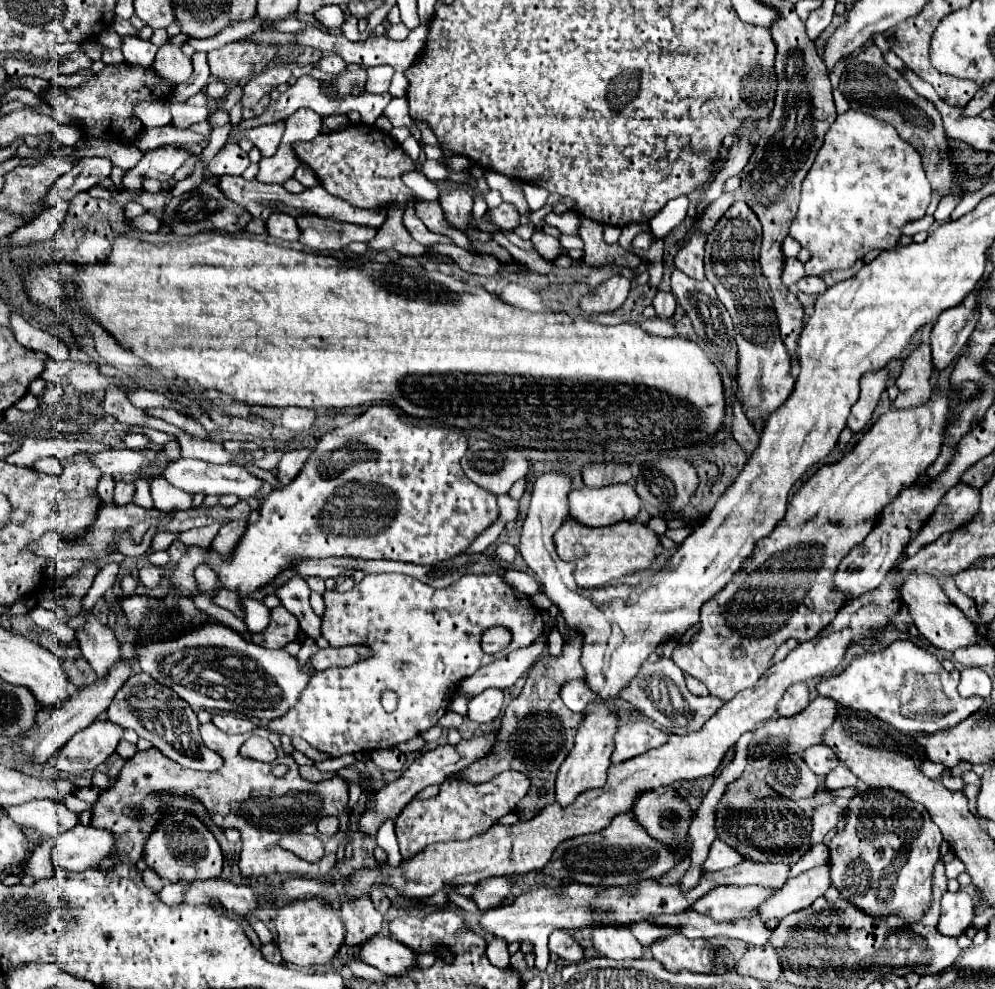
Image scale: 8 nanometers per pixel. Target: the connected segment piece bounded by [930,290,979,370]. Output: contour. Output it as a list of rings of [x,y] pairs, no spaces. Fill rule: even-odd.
[[[978,290],[966,296],[966,302],[946,310],[934,324],[930,346],[932,358],[938,370],[944,370],[952,360],[956,360],[966,348],[979,320]]]

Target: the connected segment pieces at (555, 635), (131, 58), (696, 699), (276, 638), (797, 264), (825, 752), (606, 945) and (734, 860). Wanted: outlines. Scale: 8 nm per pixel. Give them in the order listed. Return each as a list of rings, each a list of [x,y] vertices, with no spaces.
[[[556,626],[550,630],[550,636],[548,636],[548,646],[552,646],[552,648],[548,650],[548,656],[550,656],[550,658],[558,658],[558,654],[562,652],[564,640],[562,640],[562,636],[560,636],[560,632],[558,632],[558,628],[556,628]]]
[[[126,36],[124,44],[122,44],[122,54],[124,54],[126,62],[136,64],[136,66],[150,66],[156,56],[156,50],[158,48],[152,42],[132,38],[132,36]]]
[[[660,658],[656,664],[642,664],[638,676],[630,682],[626,690],[622,690],[622,700],[630,702],[632,706],[638,706],[638,712],[648,716],[654,724],[658,724],[662,730],[672,732],[672,734],[690,734],[694,730],[700,730],[704,722],[718,712],[718,708],[724,706],[720,698],[714,696],[694,696],[686,688],[686,678],[682,670],[668,658]]]
[[[276,606],[270,610],[268,628],[262,634],[250,632],[250,638],[268,648],[284,648],[288,642],[296,640],[300,632],[302,630],[298,626],[298,620],[284,606]]]
[[[786,258],[784,260],[784,272],[782,272],[782,282],[790,288],[794,288],[794,284],[798,280],[802,280],[806,276],[804,264],[798,258]]]
[[[816,744],[816,746],[806,748],[802,752],[802,758],[808,764],[808,768],[818,776],[826,776],[828,772],[832,772],[838,766],[836,754],[826,744]]]
[[[598,926],[592,934],[594,946],[608,958],[626,960],[626,958],[644,958],[646,948],[630,934],[628,928],[612,928],[612,926]]]
[[[714,840],[712,846],[710,846],[710,854],[706,858],[706,862],[700,866],[700,872],[718,872],[718,870],[724,870],[724,868],[732,868],[732,866],[738,866],[742,862],[750,860],[748,856],[744,854],[736,854],[732,852],[732,848],[722,842],[722,840]]]

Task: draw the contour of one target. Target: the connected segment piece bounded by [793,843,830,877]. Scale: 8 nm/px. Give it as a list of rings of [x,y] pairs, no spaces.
[[[820,843],[811,847],[800,860],[793,865],[793,877],[798,876],[806,870],[812,869],[829,860],[829,848],[826,844]]]

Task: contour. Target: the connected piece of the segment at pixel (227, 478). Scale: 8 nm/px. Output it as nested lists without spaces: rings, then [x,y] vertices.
[[[180,458],[178,462],[168,462],[162,466],[162,476],[176,488],[184,490],[184,492],[206,492],[206,494],[236,494],[240,500],[248,500],[260,494],[264,480],[256,478],[254,474],[250,474],[246,468],[242,466],[234,466],[234,464],[224,464],[224,466],[216,466],[216,464],[208,464],[202,460],[194,460],[194,458]]]

